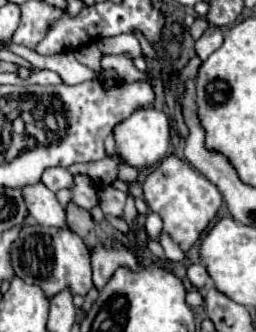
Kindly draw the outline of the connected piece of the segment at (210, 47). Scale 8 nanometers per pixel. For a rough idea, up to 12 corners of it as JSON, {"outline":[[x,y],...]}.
{"outline":[[209,26],[195,42],[197,56],[207,60],[223,44],[223,32]]}

